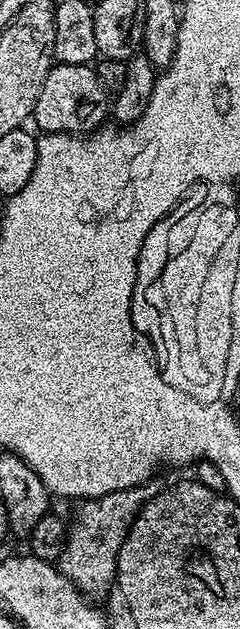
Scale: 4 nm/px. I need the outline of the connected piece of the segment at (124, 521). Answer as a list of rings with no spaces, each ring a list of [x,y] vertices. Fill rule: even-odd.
[[[151,477],[133,488],[108,492],[104,496],[87,498],[79,505],[67,528],[66,540],[56,566],[65,578],[81,594],[100,595],[115,582],[117,551],[121,549],[129,528],[141,511],[141,507],[156,498],[166,487],[158,477]]]

